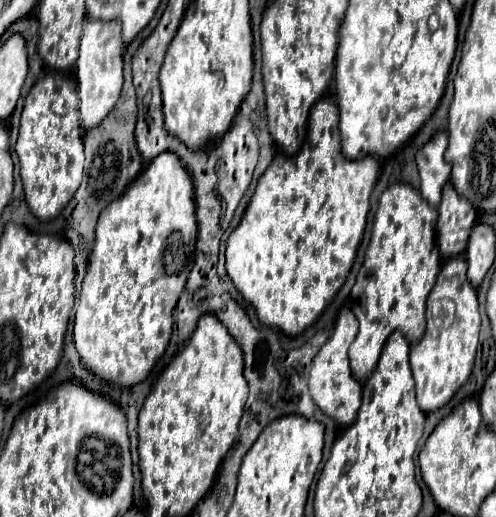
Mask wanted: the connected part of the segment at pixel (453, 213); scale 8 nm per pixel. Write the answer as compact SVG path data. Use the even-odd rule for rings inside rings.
M448 181L444 185L444 197L438 205L438 247L444 257L462 255L470 237L470 229L476 221L476 209L470 201L464 201Z

